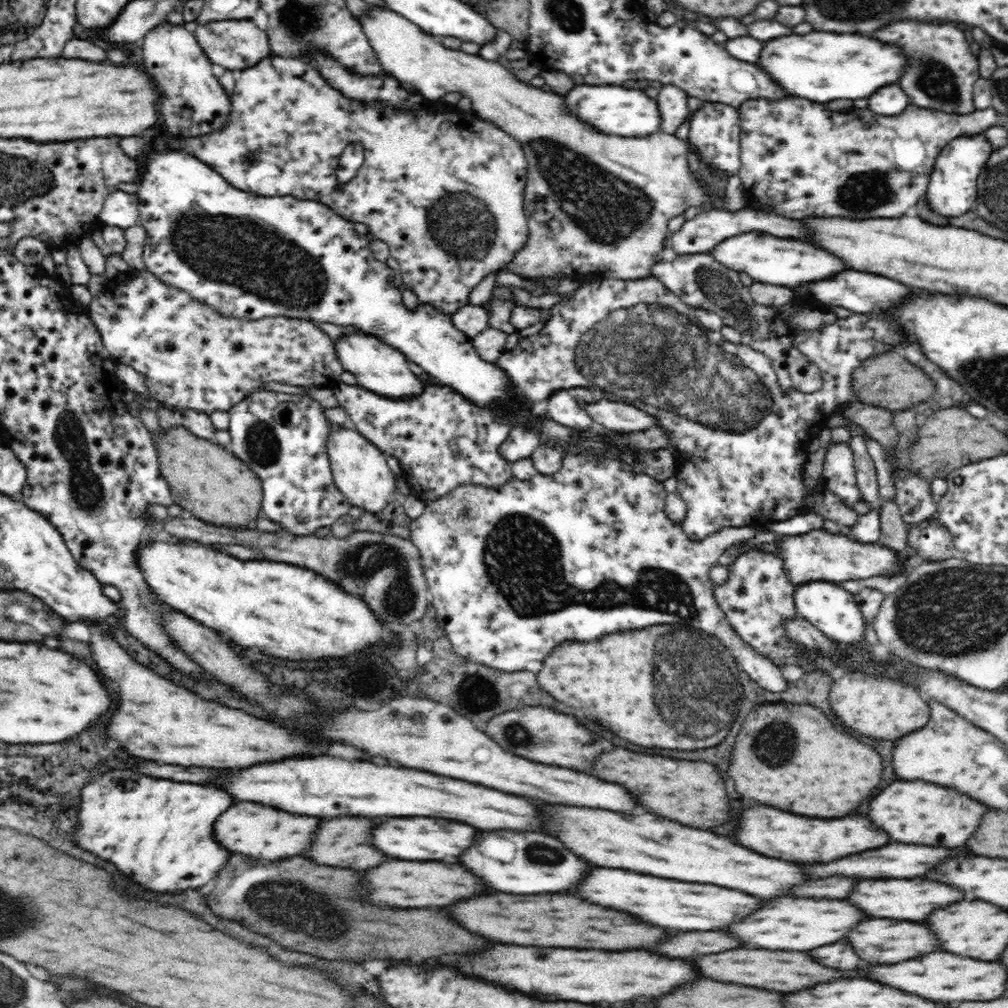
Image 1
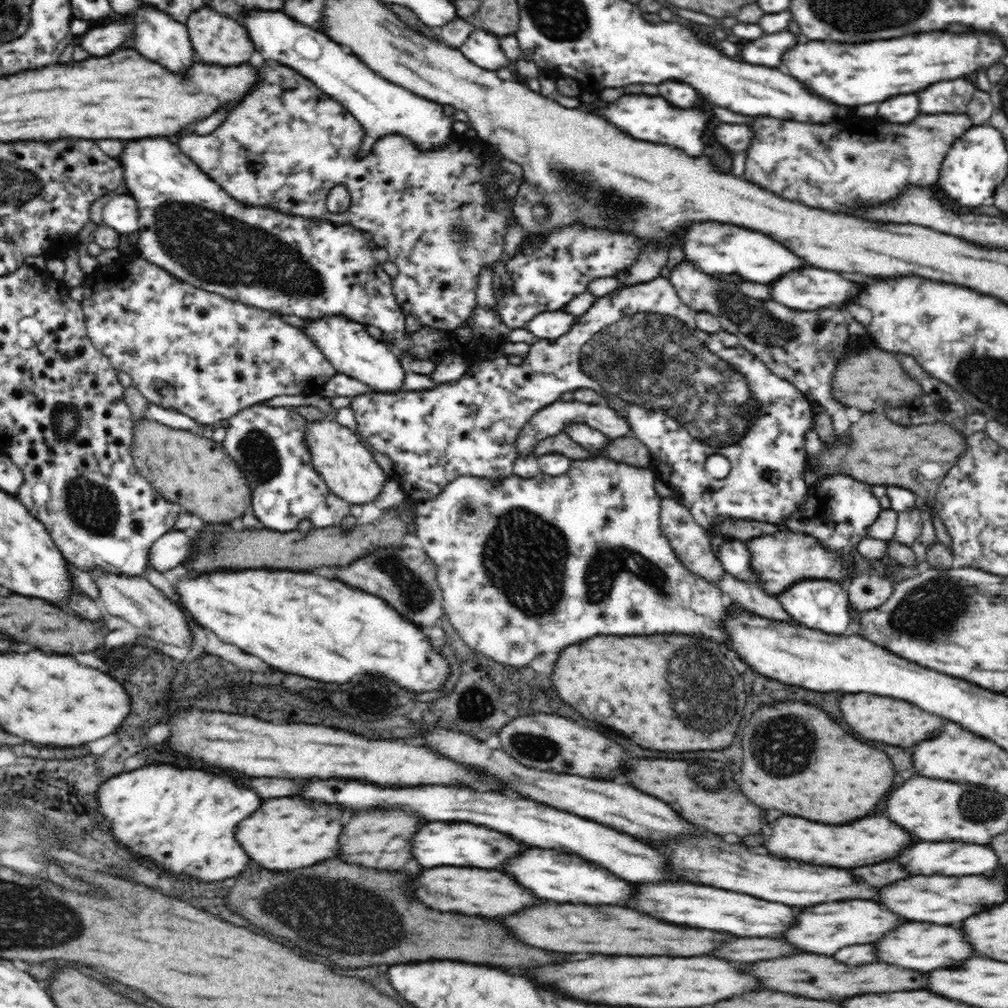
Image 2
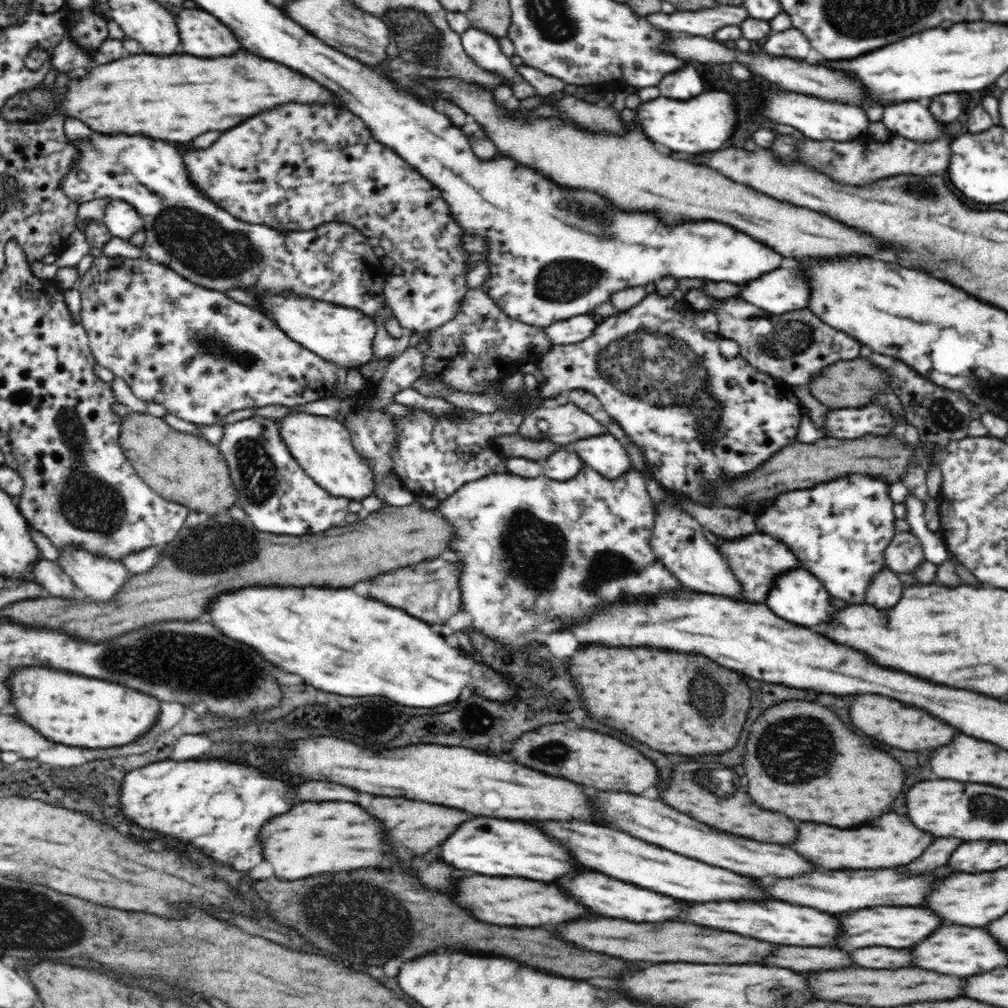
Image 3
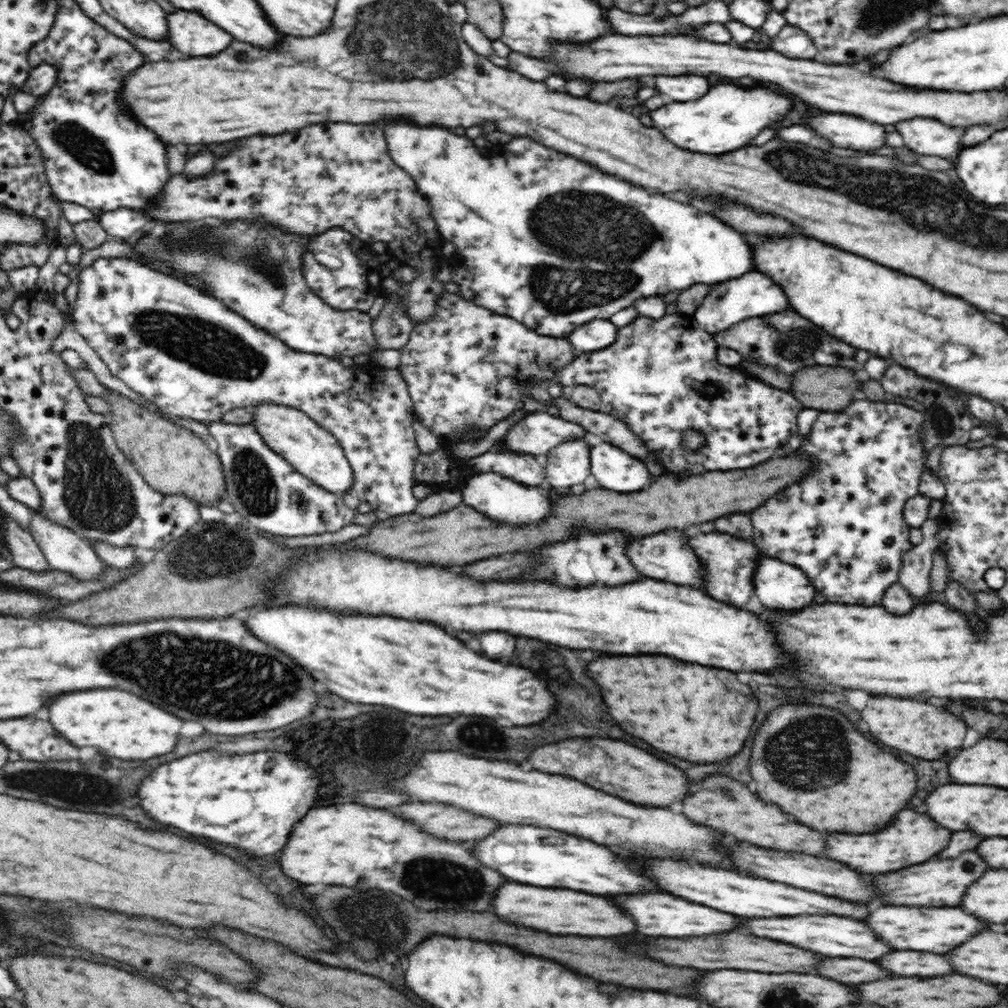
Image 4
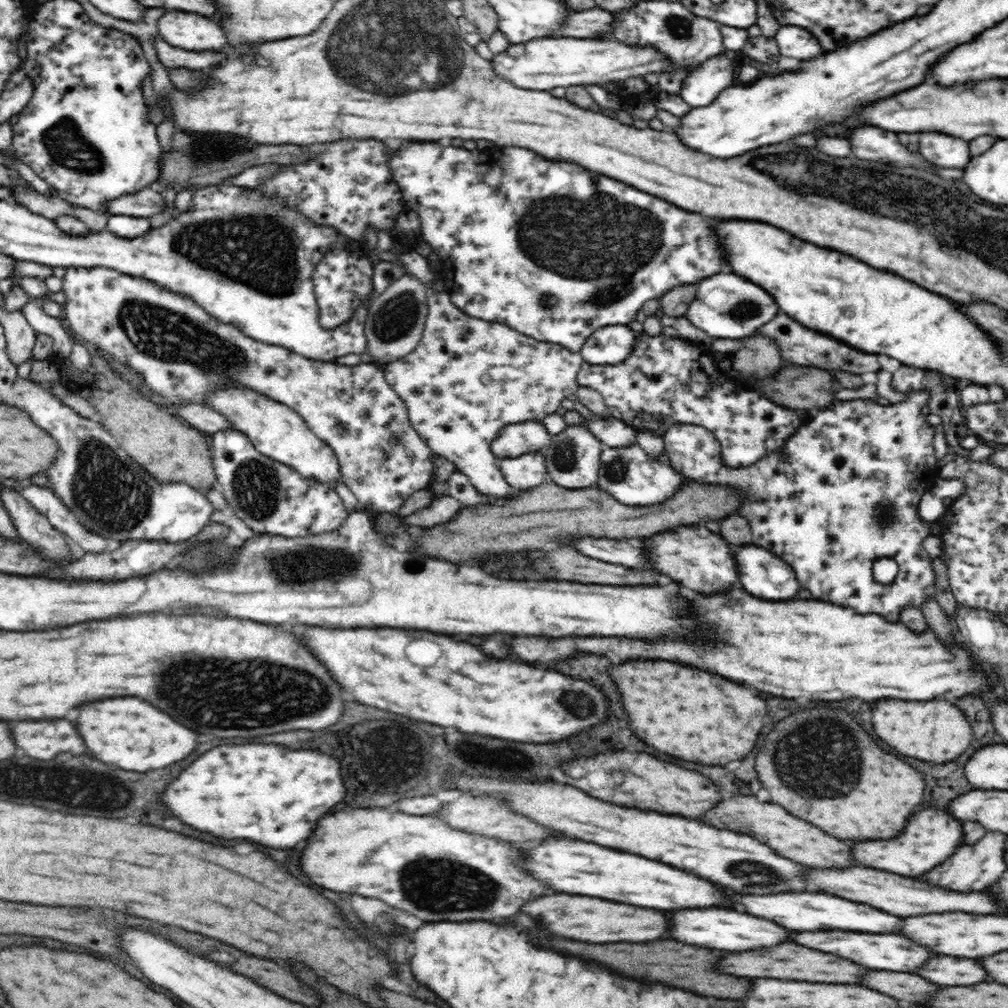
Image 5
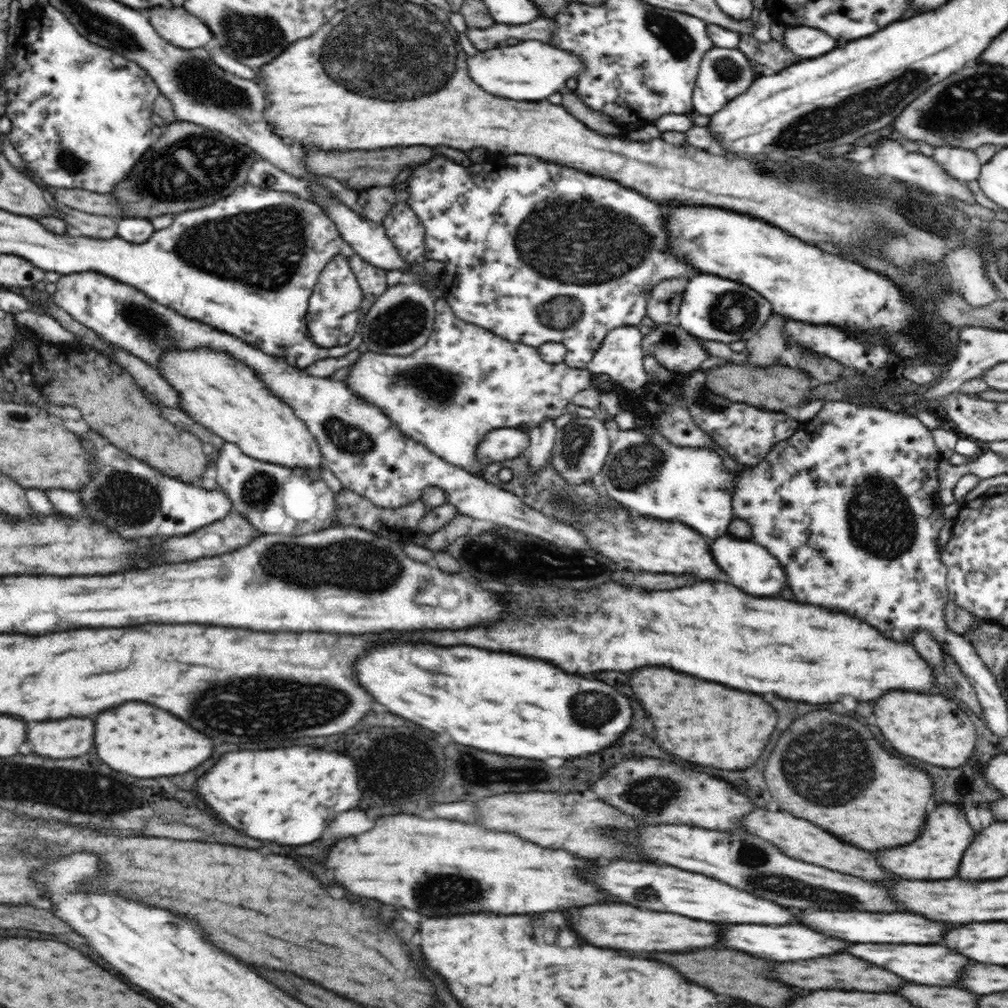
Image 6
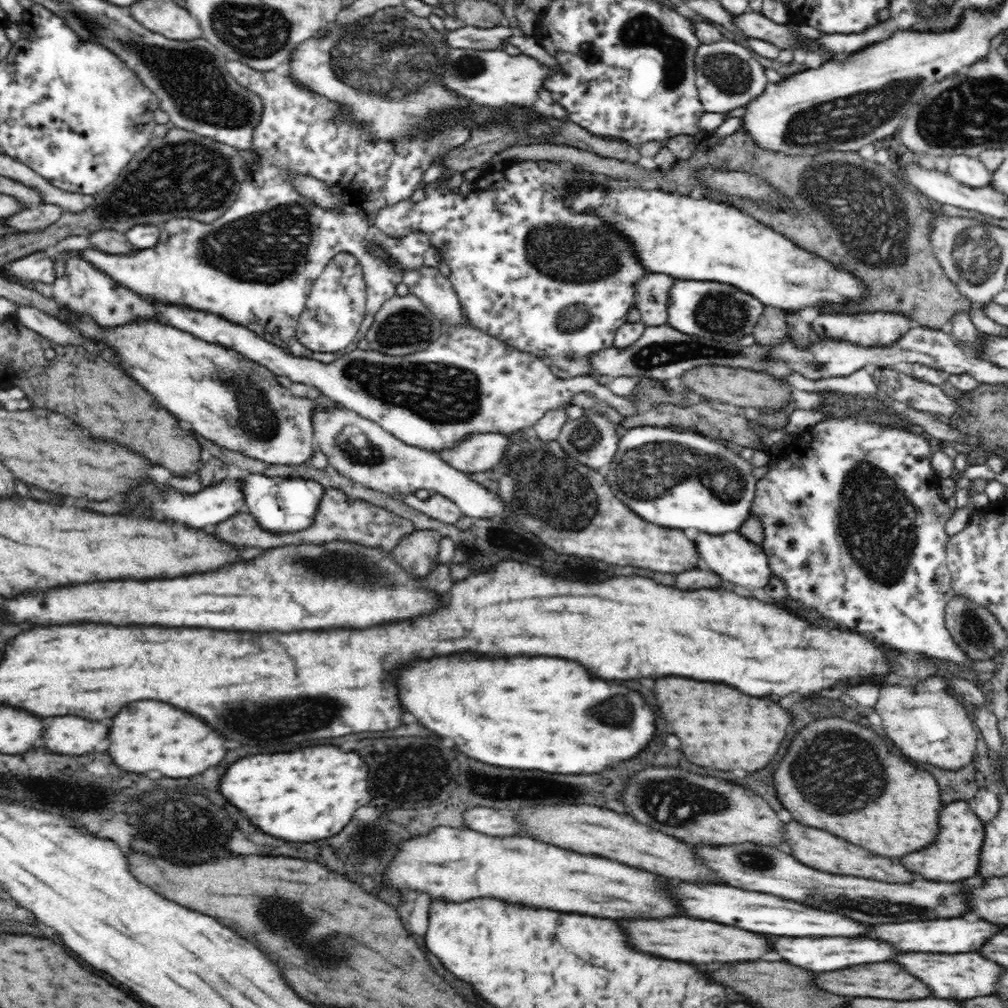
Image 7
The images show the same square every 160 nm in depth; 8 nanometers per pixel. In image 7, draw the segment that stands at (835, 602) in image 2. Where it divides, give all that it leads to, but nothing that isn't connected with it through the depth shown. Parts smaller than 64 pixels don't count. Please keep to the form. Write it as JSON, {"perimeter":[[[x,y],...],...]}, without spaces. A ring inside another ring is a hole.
{"perimeter":[[[739,532],[721,535],[698,533],[693,541],[700,558],[708,566],[712,566],[710,570],[714,571],[722,580],[728,580],[728,582],[734,582],[734,584],[740,584],[744,587],[764,588],[767,585],[766,582],[774,575],[763,547],[749,541]]]}

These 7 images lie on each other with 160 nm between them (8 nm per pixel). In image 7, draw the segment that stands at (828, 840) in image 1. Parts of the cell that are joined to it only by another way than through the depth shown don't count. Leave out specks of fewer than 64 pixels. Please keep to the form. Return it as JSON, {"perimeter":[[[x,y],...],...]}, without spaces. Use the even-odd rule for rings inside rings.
{"perimeter":[[[952,798],[952,804],[948,804],[940,812],[940,834],[938,834],[936,842],[920,852],[908,854],[906,858],[894,860],[894,862],[900,862],[914,874],[920,874],[926,880],[934,880],[934,882],[956,882],[956,880],[972,878],[972,876],[976,876],[976,872],[980,868],[980,850],[984,844],[984,824],[985,822],[970,809],[969,802],[960,800],[954,802],[954,798]]]}

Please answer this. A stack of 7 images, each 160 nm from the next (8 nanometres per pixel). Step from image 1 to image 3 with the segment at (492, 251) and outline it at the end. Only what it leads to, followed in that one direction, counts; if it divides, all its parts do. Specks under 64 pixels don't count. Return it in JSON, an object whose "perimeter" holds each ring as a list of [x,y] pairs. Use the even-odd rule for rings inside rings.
{"perimeter":[[[288,104],[282,108],[276,108],[272,112],[264,112],[256,118],[250,118],[248,122],[242,122],[240,126],[224,132],[217,140],[208,148],[190,150],[188,154],[184,154],[184,166],[186,167],[188,178],[192,184],[201,190],[207,196],[208,200],[214,202],[216,206],[223,208],[229,212],[232,217],[240,219],[248,224],[266,224],[268,227],[276,231],[282,232],[305,232],[316,229],[321,224],[328,222],[346,223],[356,228],[364,236],[378,237],[380,240],[379,252],[384,256],[394,260],[396,266],[402,268],[401,275],[388,274],[388,280],[384,286],[384,295],[387,305],[393,312],[393,316],[399,320],[400,325],[409,328],[411,331],[425,333],[436,330],[445,322],[451,321],[457,310],[460,308],[464,295],[470,288],[467,286],[466,275],[470,269],[470,261],[475,258],[471,254],[467,254],[463,249],[462,239],[466,235],[460,224],[452,219],[450,209],[447,202],[442,198],[442,193],[435,186],[432,186],[416,169],[413,169],[403,158],[400,158],[389,146],[382,144],[370,133],[370,129],[366,127],[364,121],[360,120],[354,113],[350,112],[344,104],[338,106],[336,104]]]}

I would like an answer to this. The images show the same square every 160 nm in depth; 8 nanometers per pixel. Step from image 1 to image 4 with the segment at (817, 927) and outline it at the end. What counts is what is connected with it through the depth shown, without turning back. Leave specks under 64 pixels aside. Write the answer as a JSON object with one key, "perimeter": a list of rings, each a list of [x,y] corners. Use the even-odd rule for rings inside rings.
{"perimeter":[[[882,906],[870,914],[866,924],[874,928],[874,932],[896,950],[920,950],[920,952],[934,952],[934,954],[946,954],[956,946],[964,944],[968,938],[990,928],[990,924],[978,920],[972,914],[966,914],[958,906],[956,908]]]}

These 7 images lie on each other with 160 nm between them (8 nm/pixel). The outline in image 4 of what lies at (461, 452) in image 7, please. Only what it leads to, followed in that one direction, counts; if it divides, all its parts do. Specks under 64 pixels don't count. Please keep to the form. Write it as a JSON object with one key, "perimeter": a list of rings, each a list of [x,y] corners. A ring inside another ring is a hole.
{"perimeter":[[[548,410],[528,413],[503,436],[503,446],[511,454],[526,453],[542,459],[561,442],[586,436],[587,430],[575,422],[548,414]]]}

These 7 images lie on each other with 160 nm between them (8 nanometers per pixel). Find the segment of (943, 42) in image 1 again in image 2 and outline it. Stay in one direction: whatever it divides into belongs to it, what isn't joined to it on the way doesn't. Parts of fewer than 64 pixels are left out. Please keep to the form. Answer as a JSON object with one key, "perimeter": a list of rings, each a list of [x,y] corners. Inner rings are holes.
{"perimeter":[[[968,80],[940,82],[918,94],[920,108],[924,114],[964,114],[974,90],[974,84]]]}

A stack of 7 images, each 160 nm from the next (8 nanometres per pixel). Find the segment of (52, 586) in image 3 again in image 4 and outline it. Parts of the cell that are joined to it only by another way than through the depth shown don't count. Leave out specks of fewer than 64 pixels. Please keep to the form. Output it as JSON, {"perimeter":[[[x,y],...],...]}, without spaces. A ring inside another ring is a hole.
{"perimeter":[[[4,511],[1,514],[3,514],[1,539],[6,542],[5,547],[12,556],[12,562],[20,568],[28,568],[28,570],[36,572],[48,570],[50,566],[32,535],[26,529],[22,529],[20,524]]]}

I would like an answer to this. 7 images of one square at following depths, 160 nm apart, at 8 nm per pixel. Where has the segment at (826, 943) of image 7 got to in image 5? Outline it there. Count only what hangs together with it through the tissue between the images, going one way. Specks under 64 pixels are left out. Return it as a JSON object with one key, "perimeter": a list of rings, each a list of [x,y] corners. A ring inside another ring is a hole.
{"perimeter":[[[678,910],[670,912],[668,916],[674,924],[672,938],[696,946],[730,950],[730,952],[746,952],[746,950],[760,950],[790,942],[790,930],[778,926],[776,922],[756,918],[750,914],[738,914],[734,910]]]}

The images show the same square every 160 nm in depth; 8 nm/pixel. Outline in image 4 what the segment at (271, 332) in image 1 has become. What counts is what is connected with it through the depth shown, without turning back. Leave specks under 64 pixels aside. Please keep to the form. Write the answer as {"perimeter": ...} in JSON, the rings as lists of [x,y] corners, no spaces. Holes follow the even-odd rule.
{"perimeter":[[[126,258],[96,259],[91,265],[81,270],[78,274],[77,283],[77,298],[70,314],[70,320],[73,321],[76,330],[84,337],[90,348],[93,348],[100,359],[106,363],[114,376],[118,376],[132,390],[141,393],[149,402],[154,402],[162,413],[187,419],[192,418],[192,420],[207,424],[212,421],[218,421],[227,410],[238,407],[251,407],[258,403],[272,403],[301,410],[318,426],[333,434],[340,443],[354,473],[351,490],[356,493],[360,502],[367,502],[374,511],[383,516],[396,517],[397,515],[414,512],[413,508],[416,508],[415,504],[418,500],[415,500],[416,498],[414,498],[412,491],[417,484],[412,474],[414,474],[414,464],[416,464],[416,458],[418,458],[420,451],[418,445],[416,445],[416,436],[412,427],[412,421],[415,419],[413,400],[399,370],[373,363],[347,368],[342,363],[339,363],[339,360],[330,359],[320,354],[307,354],[293,350],[293,348],[274,338],[265,330],[260,330],[259,327],[248,322],[240,314],[232,312],[217,298],[206,294],[198,287],[188,285],[186,282],[176,278],[176,276],[172,276],[172,274],[164,274],[151,269],[148,265],[138,262],[138,260]]]}

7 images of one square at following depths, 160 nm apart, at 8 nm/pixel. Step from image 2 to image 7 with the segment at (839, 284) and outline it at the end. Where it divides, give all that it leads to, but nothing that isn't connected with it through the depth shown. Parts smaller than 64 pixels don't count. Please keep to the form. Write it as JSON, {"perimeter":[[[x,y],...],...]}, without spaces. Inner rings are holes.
{"perimeter":[[[676,280],[670,288],[668,299],[668,326],[690,336],[700,336],[716,342],[736,343],[742,337],[753,334],[762,311],[763,304],[758,299],[734,286],[713,281]]]}

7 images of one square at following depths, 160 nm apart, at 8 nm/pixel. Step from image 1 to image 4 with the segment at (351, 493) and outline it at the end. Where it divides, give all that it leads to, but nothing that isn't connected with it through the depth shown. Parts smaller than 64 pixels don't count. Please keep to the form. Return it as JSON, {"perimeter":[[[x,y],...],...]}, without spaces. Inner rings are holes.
{"perimeter":[[[272,403],[251,406],[251,422],[270,450],[287,460],[293,468],[328,492],[344,496],[353,485],[354,473],[343,448],[333,434],[318,426],[301,410]]]}

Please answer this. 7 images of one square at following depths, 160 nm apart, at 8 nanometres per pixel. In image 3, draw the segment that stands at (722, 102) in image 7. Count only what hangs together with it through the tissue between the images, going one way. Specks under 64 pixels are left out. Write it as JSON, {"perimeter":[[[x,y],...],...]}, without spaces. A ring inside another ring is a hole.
{"perimeter":[[[696,64],[686,65],[682,70],[664,76],[657,86],[662,96],[674,98],[674,100],[688,100],[702,94],[704,92],[702,78],[694,66]]]}

